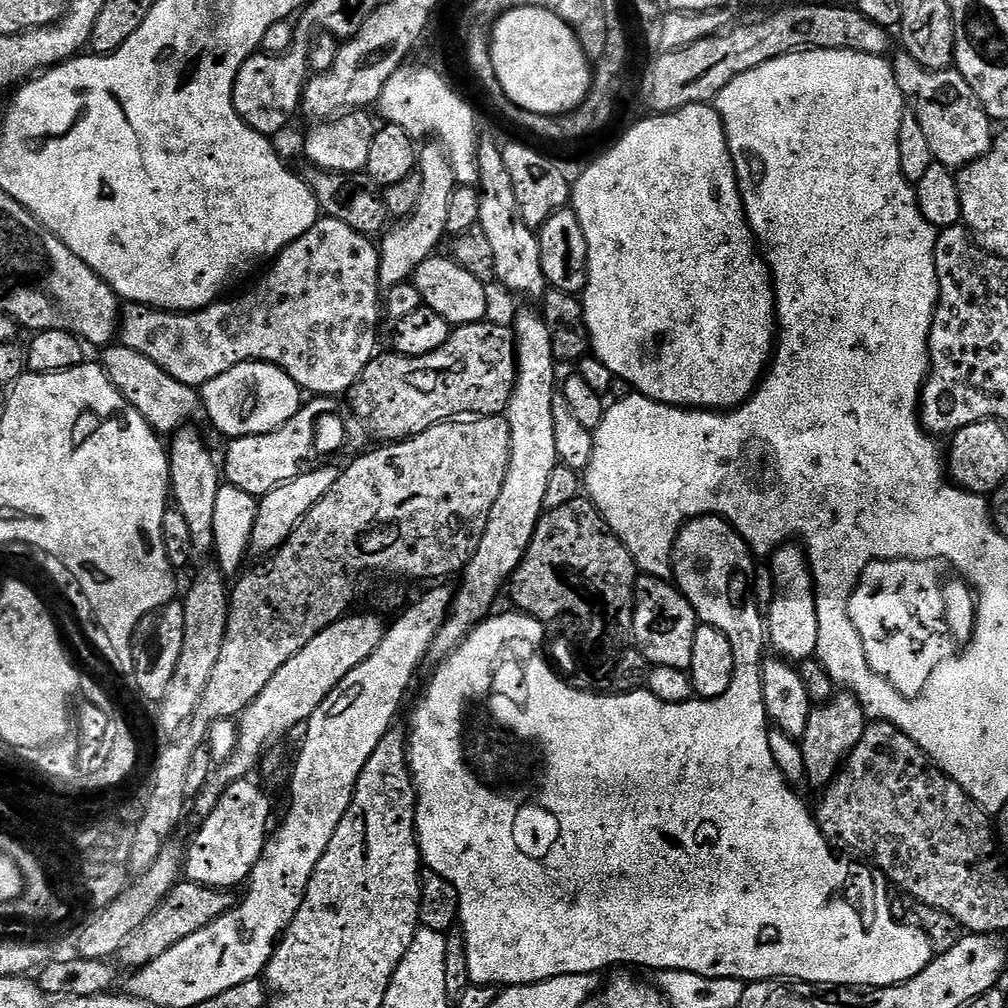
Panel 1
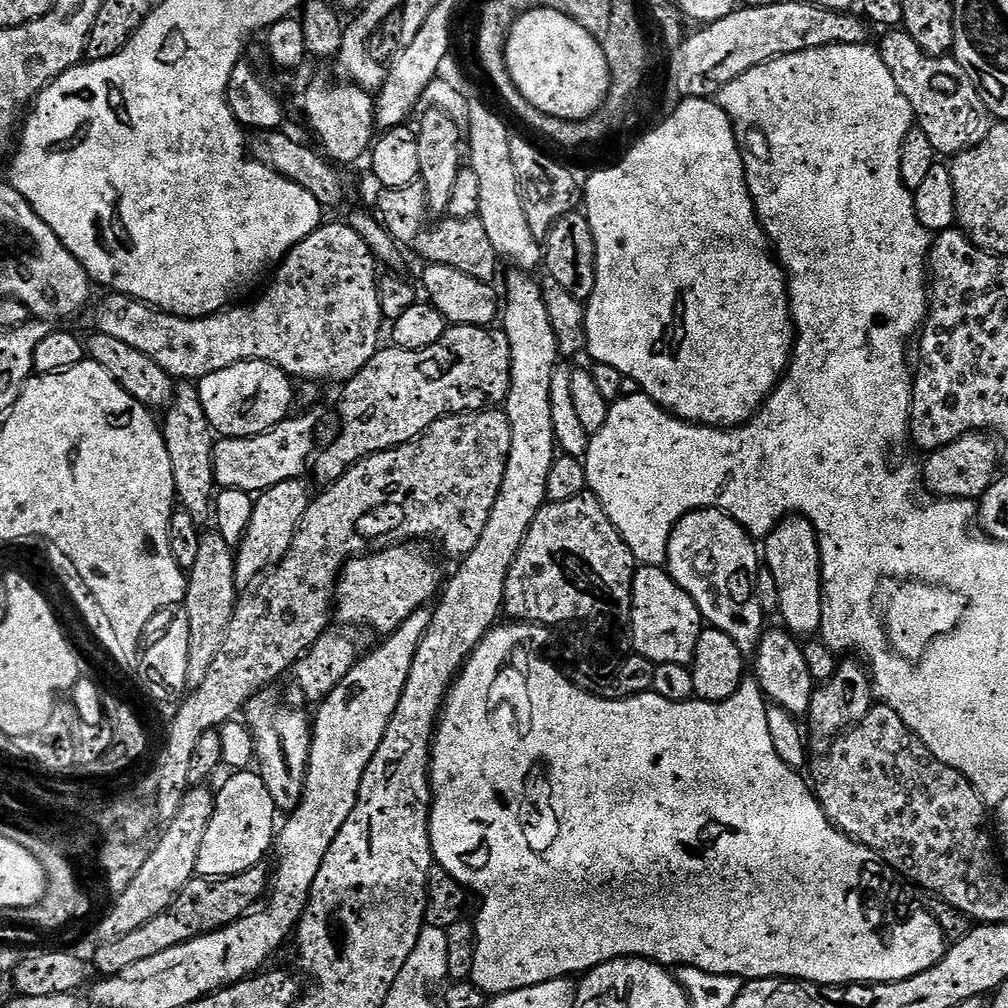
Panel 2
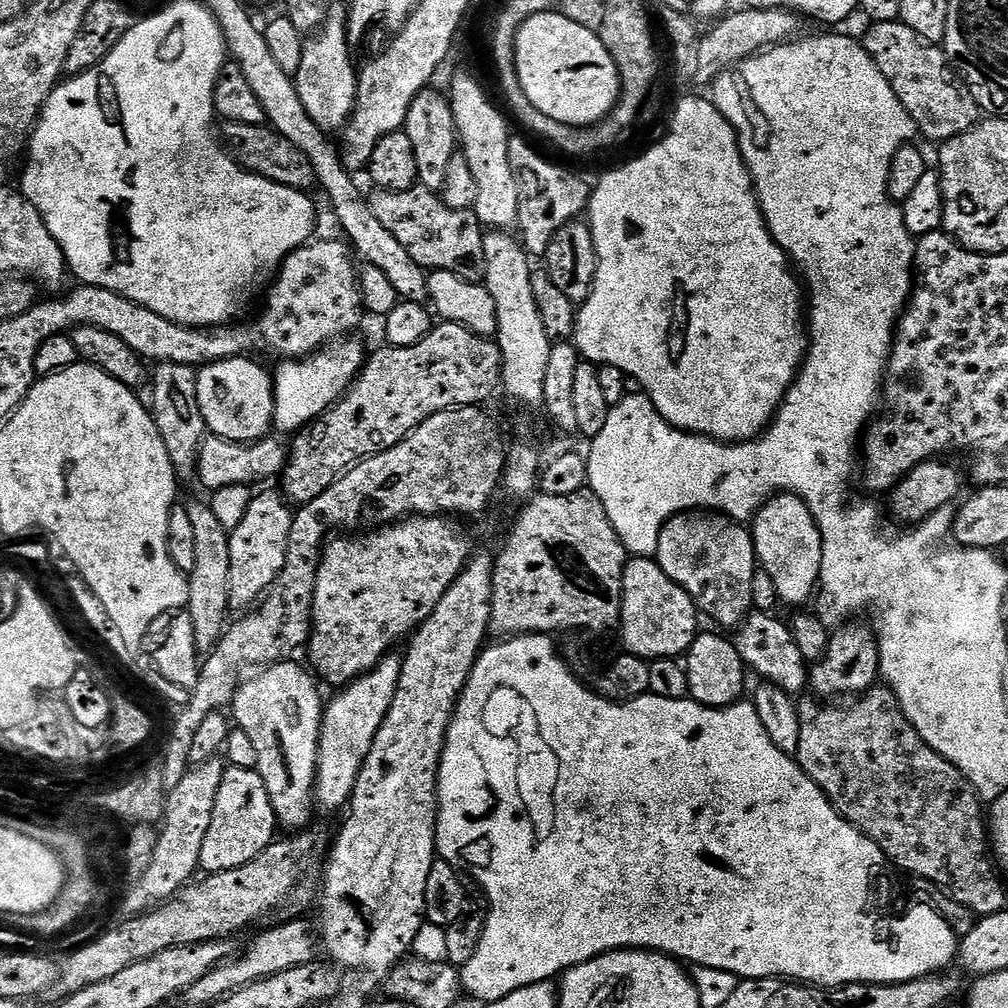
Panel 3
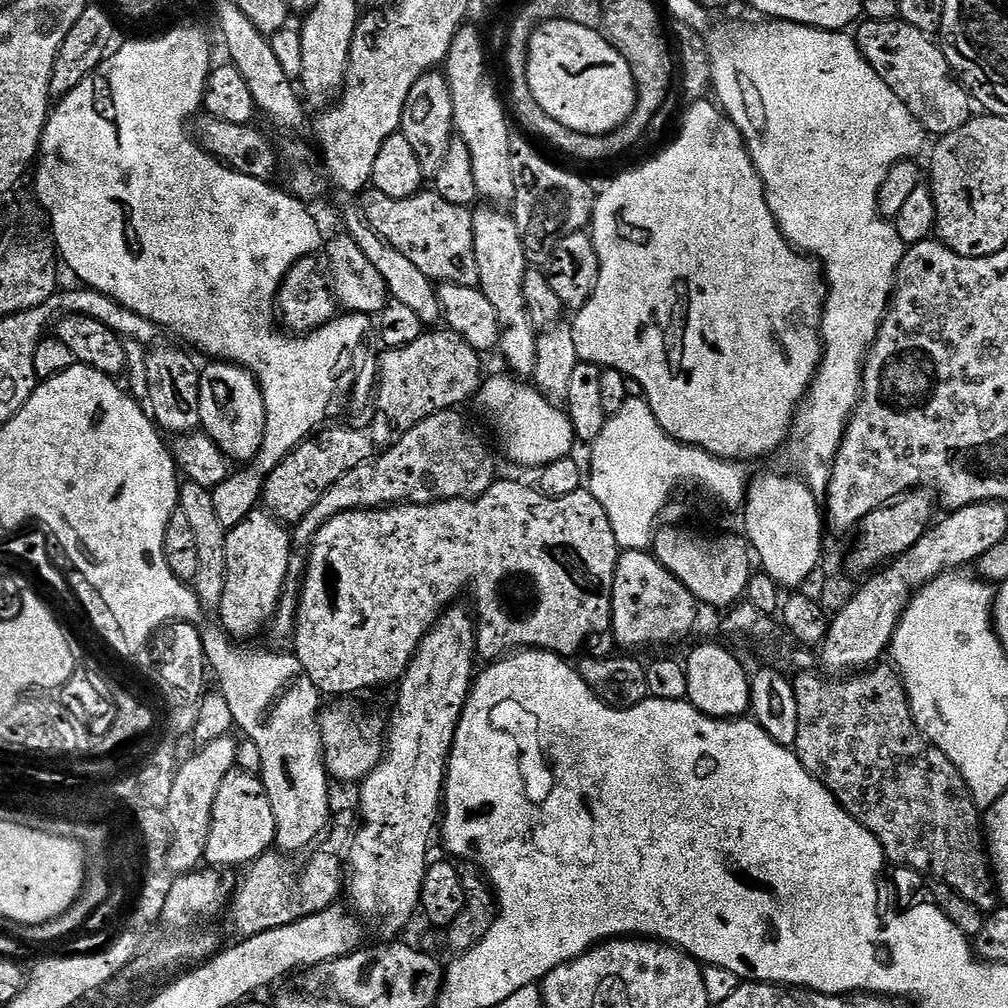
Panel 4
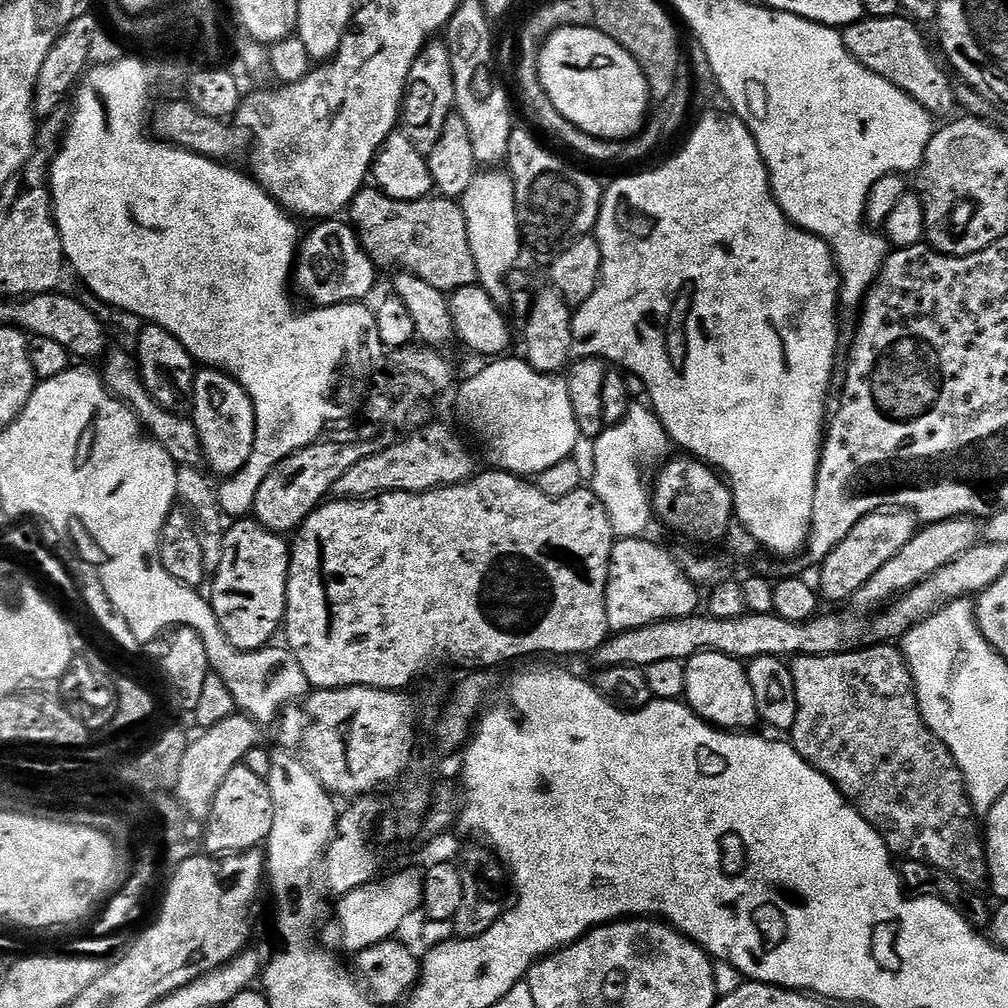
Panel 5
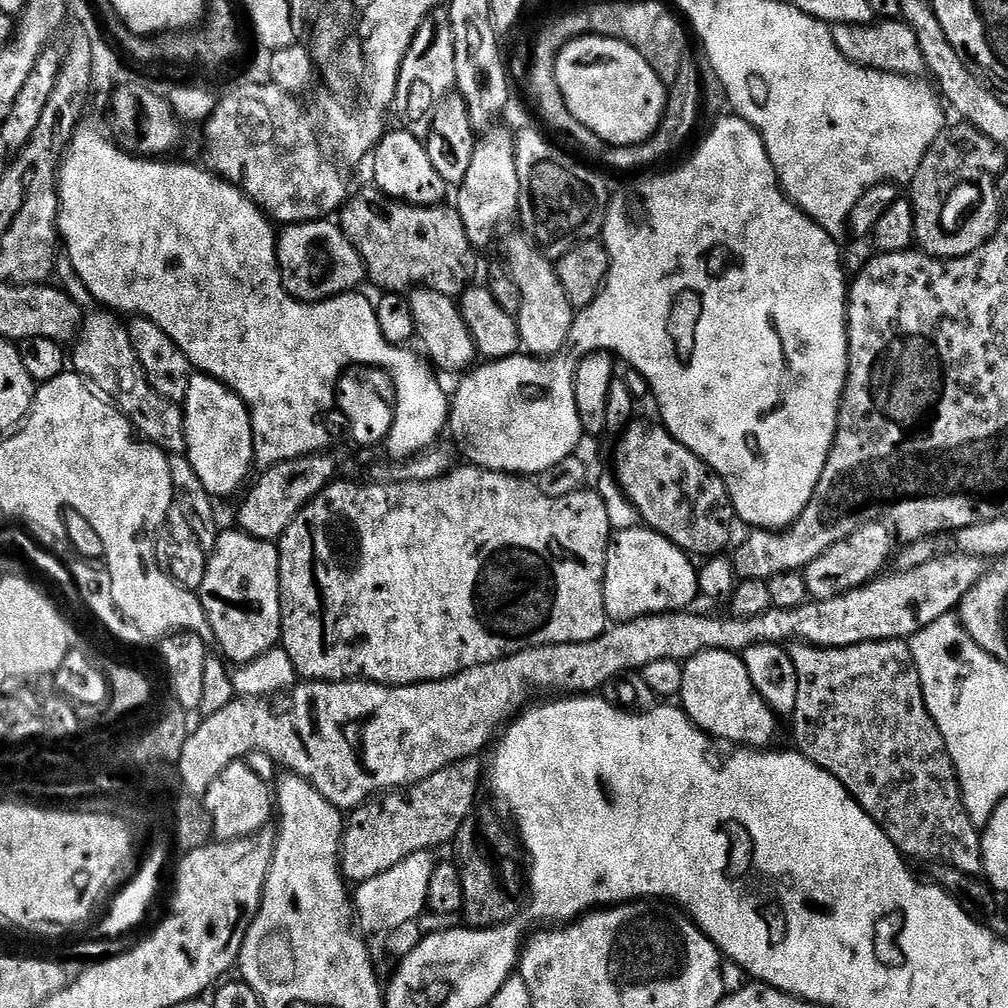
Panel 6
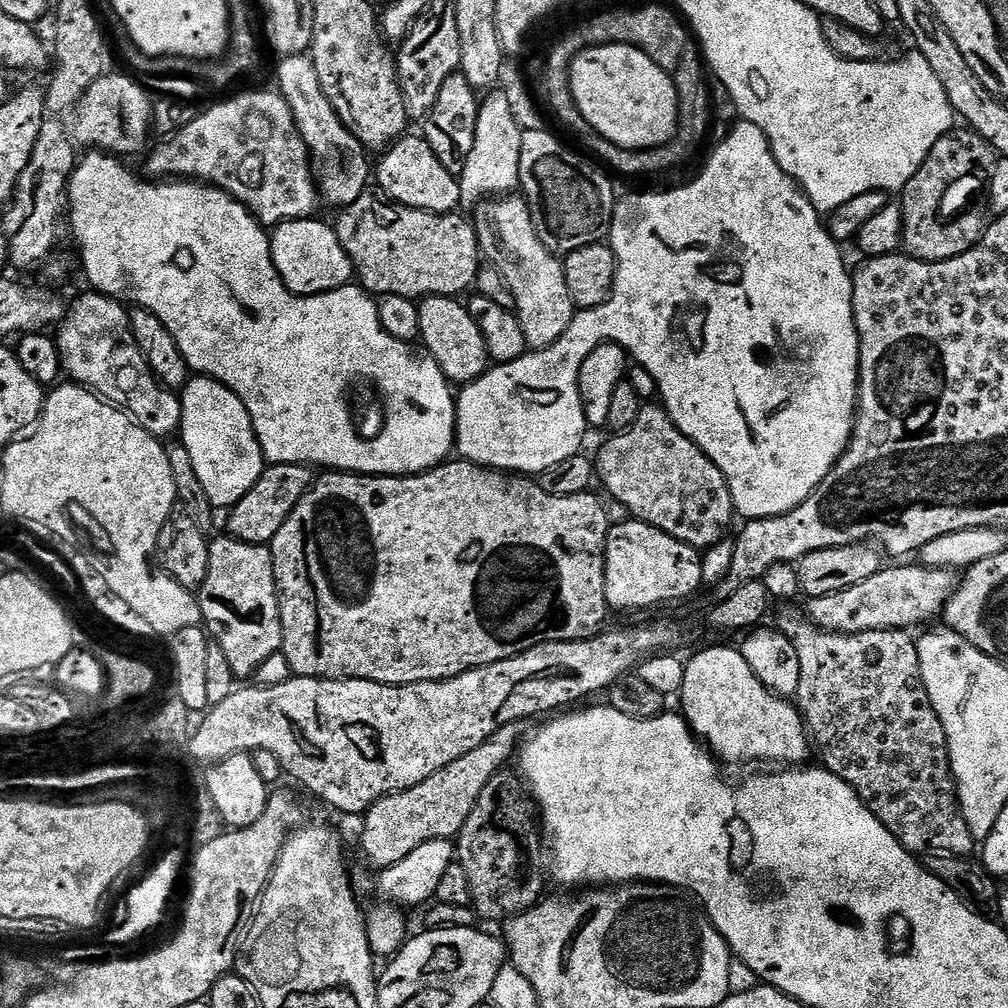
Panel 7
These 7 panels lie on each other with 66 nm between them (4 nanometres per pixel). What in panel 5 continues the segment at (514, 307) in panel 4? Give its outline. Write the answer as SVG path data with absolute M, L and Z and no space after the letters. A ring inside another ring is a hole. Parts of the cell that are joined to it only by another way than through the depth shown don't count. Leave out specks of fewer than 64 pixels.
M504 170L477 171L476 177L470 182L470 190L466 190L462 197L462 207L466 218L466 234L470 234L470 250L476 263L477 281L501 310L507 309L511 302L507 276L521 263L522 249L516 191L511 175Z

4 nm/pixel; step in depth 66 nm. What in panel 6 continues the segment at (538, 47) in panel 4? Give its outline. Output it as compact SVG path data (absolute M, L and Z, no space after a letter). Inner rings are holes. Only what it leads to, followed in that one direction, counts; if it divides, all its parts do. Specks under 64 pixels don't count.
M579 36L571 40L556 59L556 81L560 98L566 102L570 114L608 144L642 144L660 129L664 111L668 109L668 88L654 74L654 66L626 42L605 36Z

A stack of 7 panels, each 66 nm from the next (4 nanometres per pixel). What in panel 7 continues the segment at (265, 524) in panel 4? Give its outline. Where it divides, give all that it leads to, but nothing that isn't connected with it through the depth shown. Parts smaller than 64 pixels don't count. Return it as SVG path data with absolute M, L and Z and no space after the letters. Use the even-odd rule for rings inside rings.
M221 535L221 540L209 543L210 566L206 570L206 582L198 590L200 614L207 635L222 648L236 678L255 677L266 658L281 651L284 639L280 625L280 598L276 591L271 547L263 544L247 544Z

